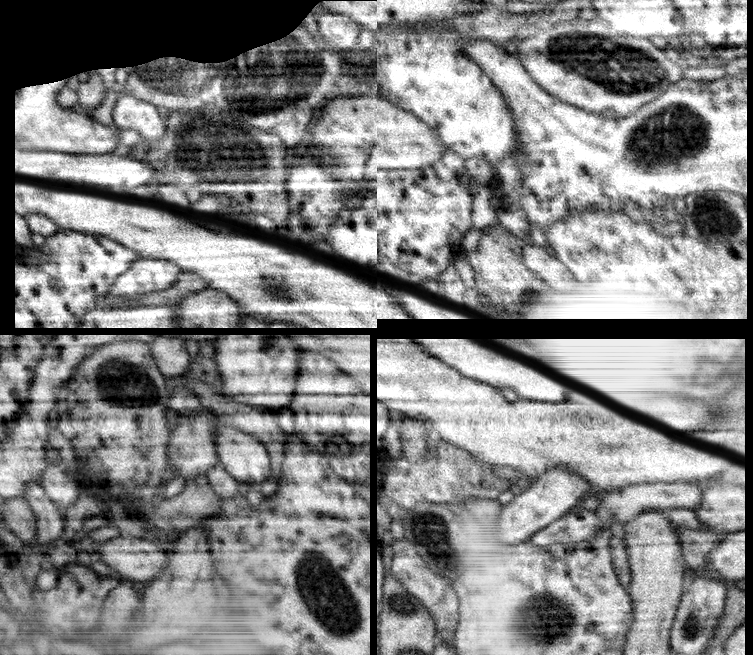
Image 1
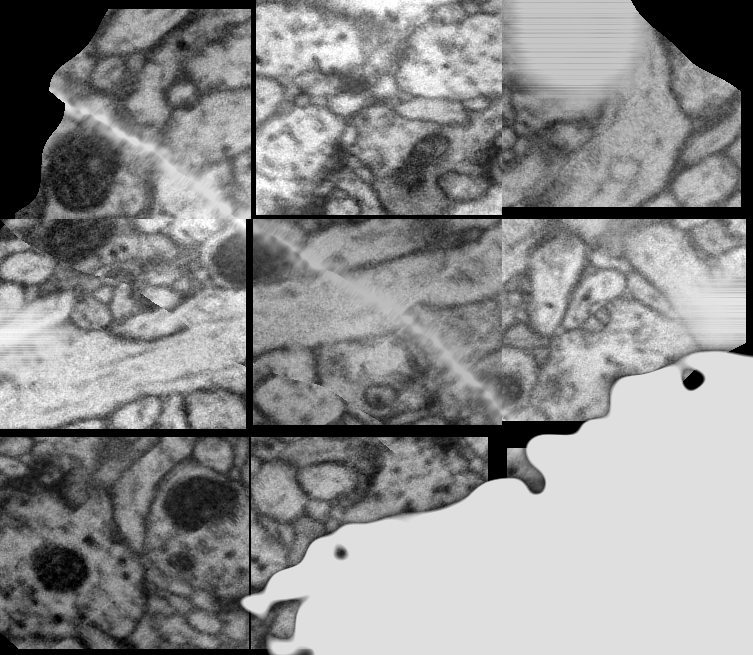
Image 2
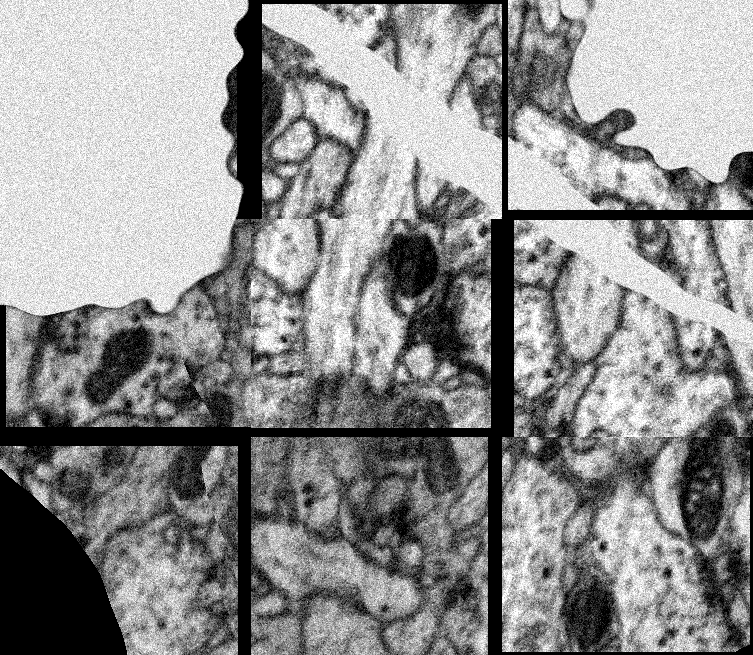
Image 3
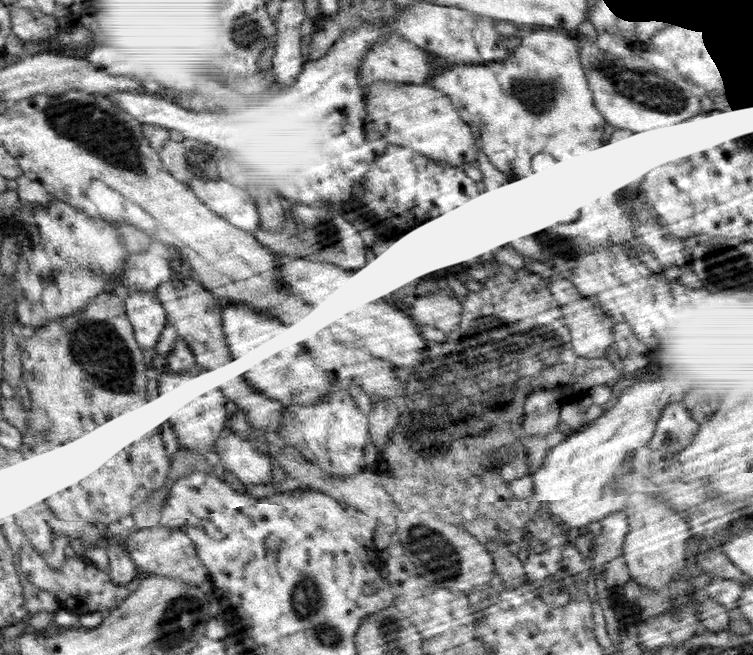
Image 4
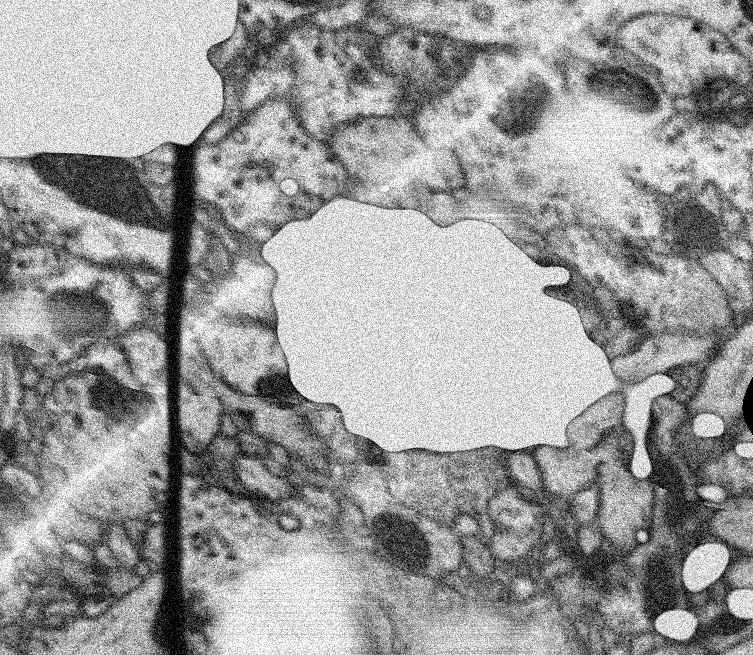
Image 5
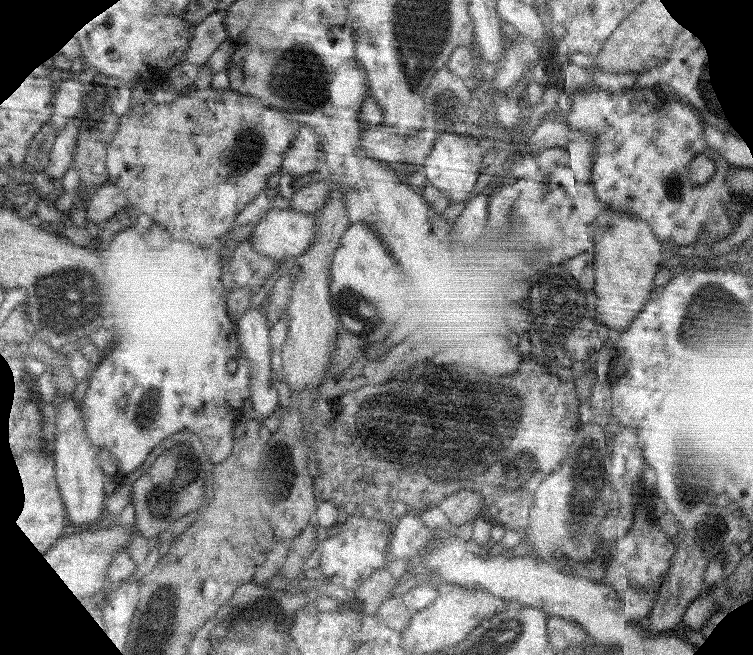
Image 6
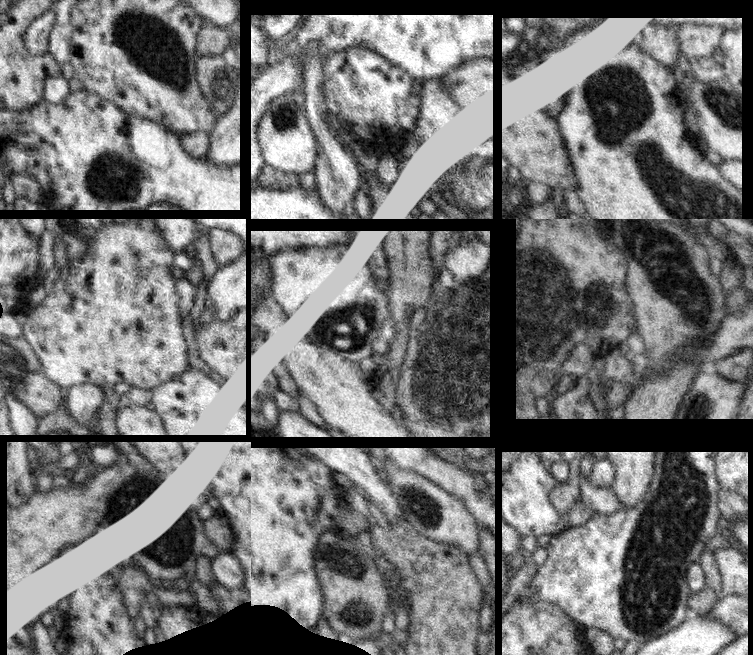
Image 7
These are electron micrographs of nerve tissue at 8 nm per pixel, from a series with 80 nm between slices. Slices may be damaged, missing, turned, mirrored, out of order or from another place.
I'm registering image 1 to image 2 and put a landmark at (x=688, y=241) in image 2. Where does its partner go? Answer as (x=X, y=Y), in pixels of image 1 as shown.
(x=684, y=538)

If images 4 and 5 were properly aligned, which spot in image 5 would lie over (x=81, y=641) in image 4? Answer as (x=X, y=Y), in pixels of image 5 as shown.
(x=89, y=632)

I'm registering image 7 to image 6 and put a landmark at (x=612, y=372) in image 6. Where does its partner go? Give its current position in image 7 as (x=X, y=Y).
(x=585, y=212)

